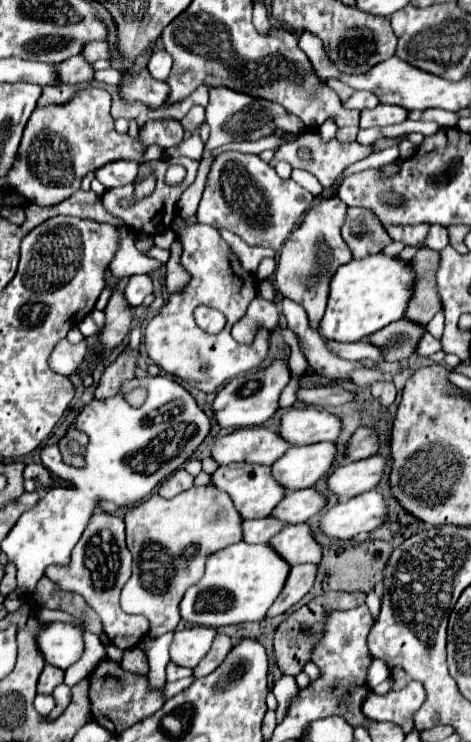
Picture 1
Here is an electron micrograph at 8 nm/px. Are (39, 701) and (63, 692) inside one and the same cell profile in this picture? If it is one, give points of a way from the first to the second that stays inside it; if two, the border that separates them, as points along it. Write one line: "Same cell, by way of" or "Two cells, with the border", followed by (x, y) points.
Two cells, with the border (43, 718), (49, 715), (56, 706), (55, 699), (52, 695)

